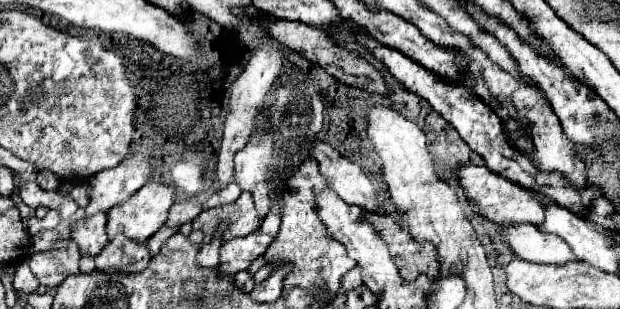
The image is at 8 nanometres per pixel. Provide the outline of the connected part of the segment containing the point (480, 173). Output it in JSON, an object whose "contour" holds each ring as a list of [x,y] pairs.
{"contour":[[[463,165],[459,169],[459,181],[465,189],[465,195],[469,199],[469,205],[475,213],[495,221],[497,225],[517,225],[517,223],[533,223],[541,225],[545,219],[545,205],[543,199],[525,187],[519,187],[519,183],[511,183],[507,177],[491,171],[489,167],[477,167],[477,165]]]}

